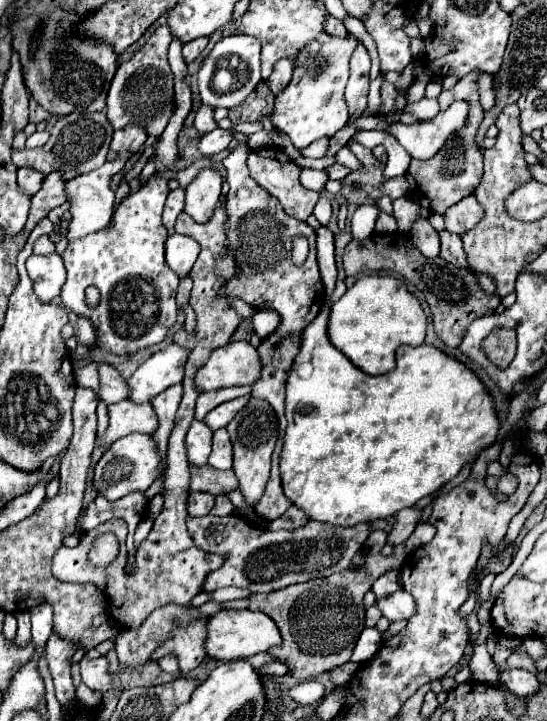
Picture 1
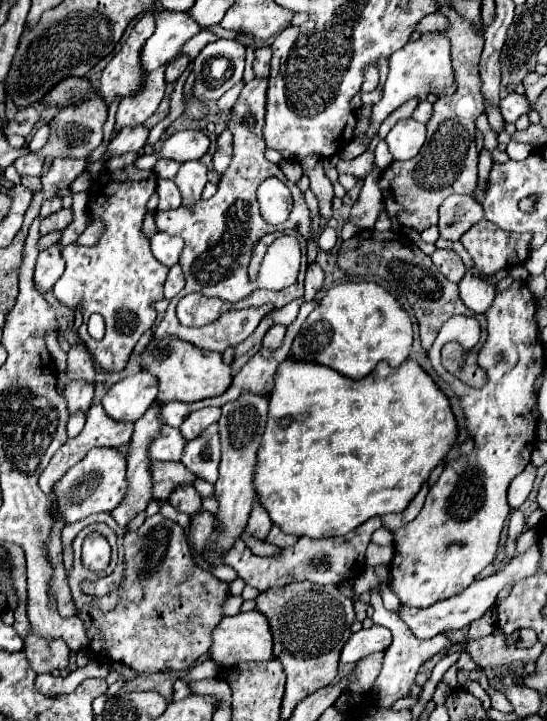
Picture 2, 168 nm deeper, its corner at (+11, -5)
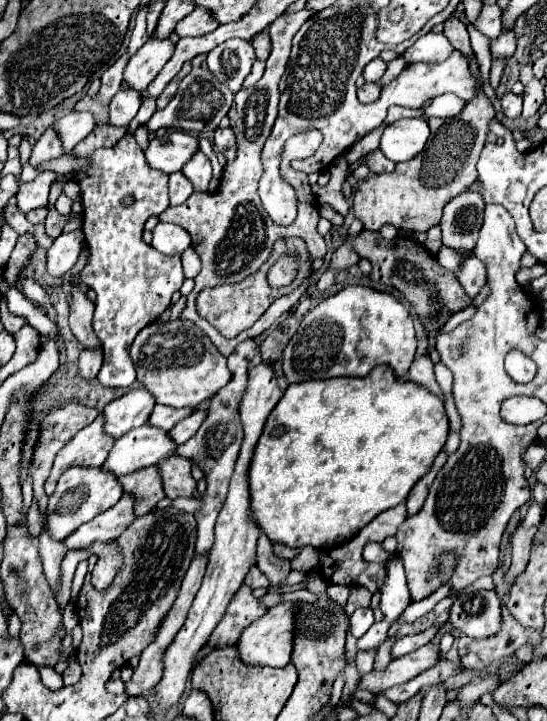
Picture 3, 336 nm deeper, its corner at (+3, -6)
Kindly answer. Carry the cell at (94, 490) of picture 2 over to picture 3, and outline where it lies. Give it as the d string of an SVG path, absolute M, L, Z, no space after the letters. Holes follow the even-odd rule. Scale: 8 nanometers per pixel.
M81 466L69 468L59 478L57 488L55 488L55 492L53 492L53 496L49 498L49 504L47 504L45 528L47 528L49 536L53 536L53 540L65 540L81 524L89 522L97 514L109 510L109 506L117 504L121 494L123 494L123 488L117 482L117 478L113 478L113 474L103 472L101 468L81 468Z

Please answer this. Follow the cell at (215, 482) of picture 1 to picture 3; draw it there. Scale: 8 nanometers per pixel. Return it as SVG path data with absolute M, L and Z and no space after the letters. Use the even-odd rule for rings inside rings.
M155 466L141 468L133 474L119 476L119 484L123 486L123 492L131 494L135 498L135 516L149 514L157 502L163 498L163 486L161 486L161 476Z

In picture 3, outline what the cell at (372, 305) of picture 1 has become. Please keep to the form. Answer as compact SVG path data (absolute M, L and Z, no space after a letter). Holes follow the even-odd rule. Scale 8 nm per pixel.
M347 286L335 296L323 300L309 314L303 316L297 332L283 350L283 374L289 384L305 380L327 380L337 376L367 376L373 366L387 364L397 378L405 376L417 350L413 320L407 308L391 294L377 292L365 286Z

